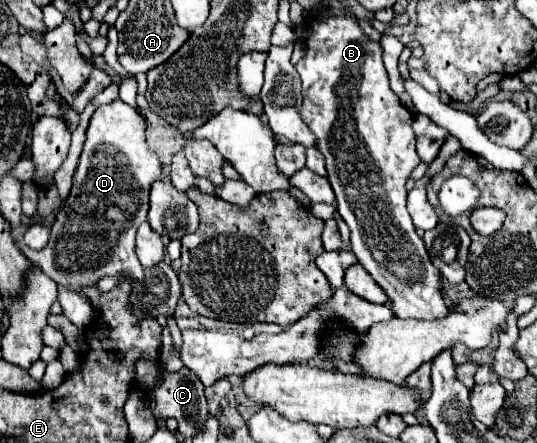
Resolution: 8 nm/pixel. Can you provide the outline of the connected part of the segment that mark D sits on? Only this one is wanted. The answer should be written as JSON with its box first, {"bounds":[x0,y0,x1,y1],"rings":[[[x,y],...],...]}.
{"bounds":[21,99,164,291],"rings":[[[120,99],[100,105],[94,111],[72,191],[52,225],[48,245],[38,253],[21,246],[24,255],[58,285],[82,291],[82,287],[96,285],[106,275],[128,271],[138,277],[144,271],[134,255],[134,239],[148,215],[150,187],[164,179],[162,161],[148,149],[144,131],[146,121],[140,111]]]}

